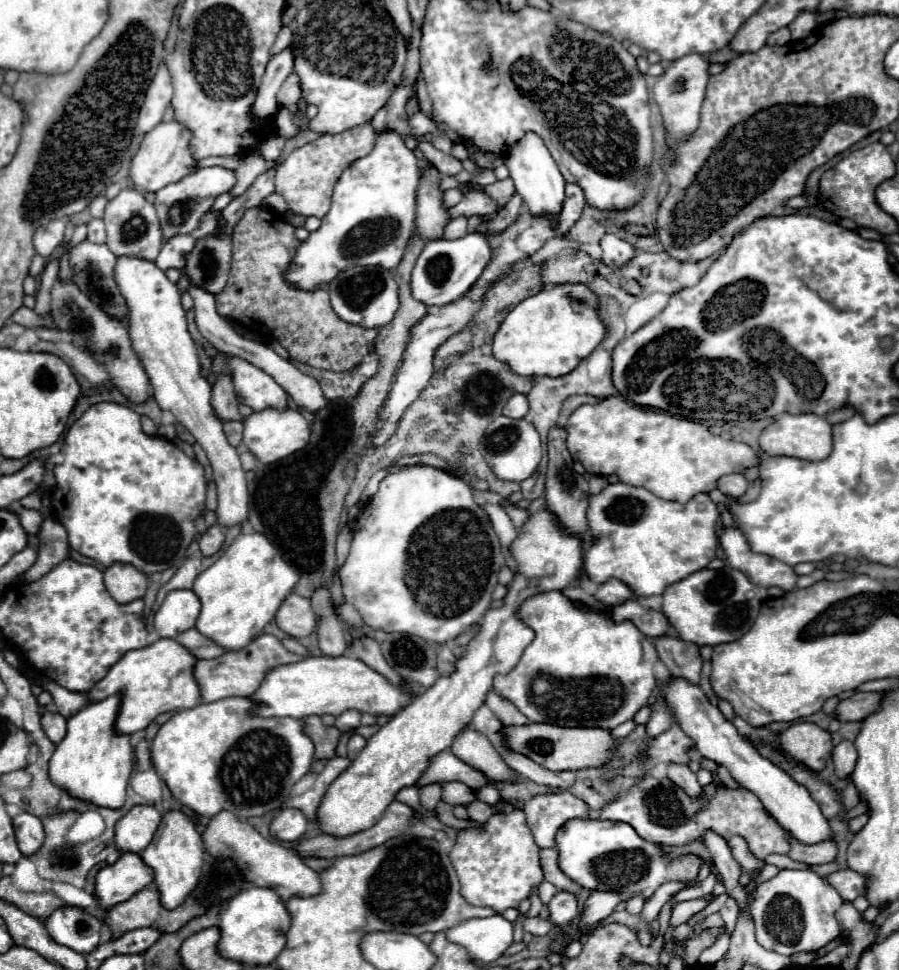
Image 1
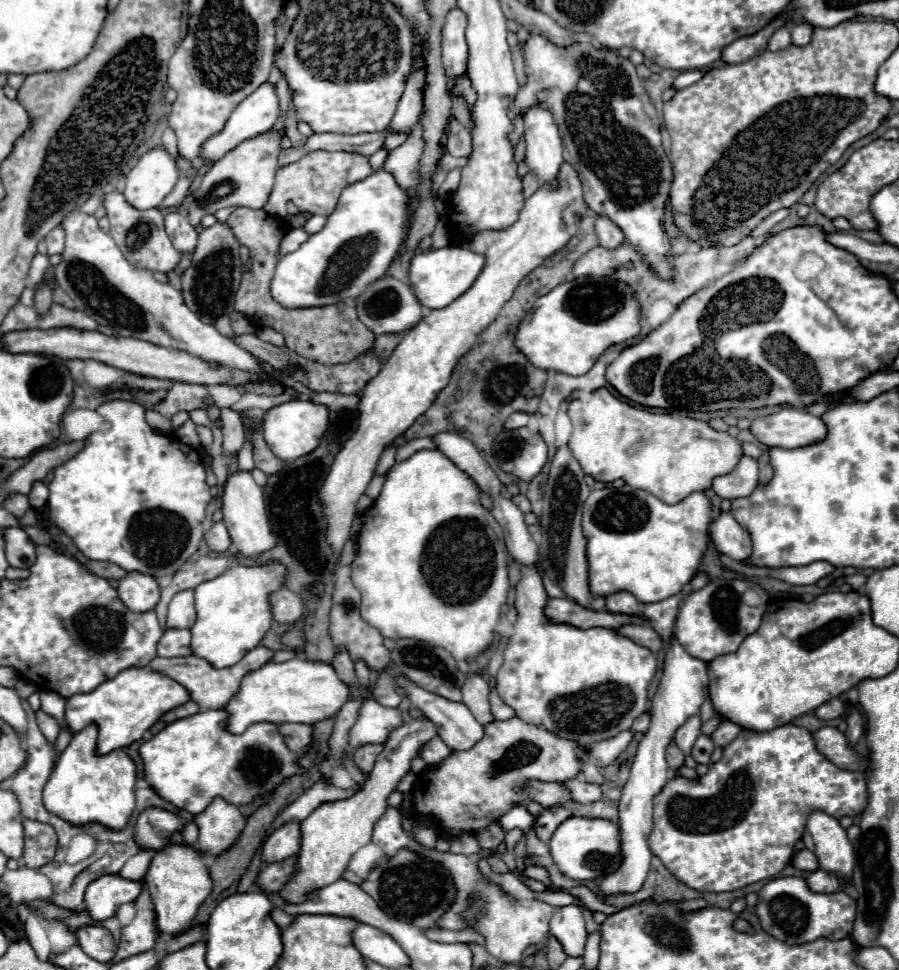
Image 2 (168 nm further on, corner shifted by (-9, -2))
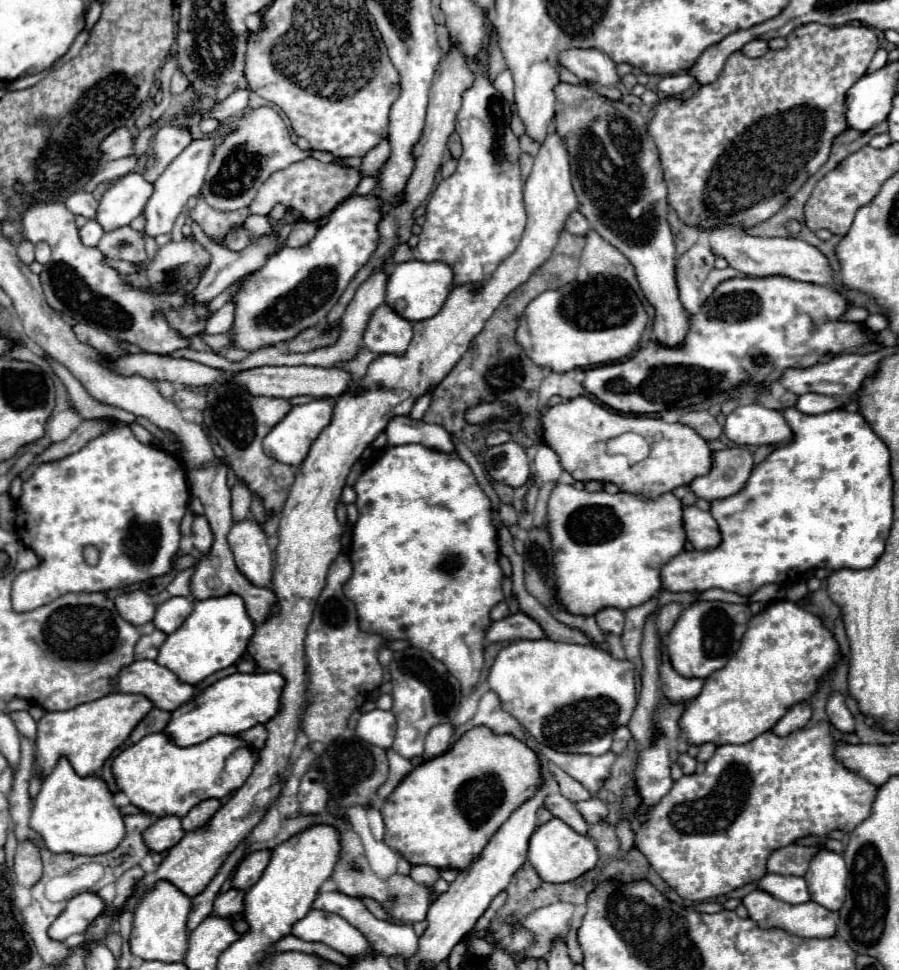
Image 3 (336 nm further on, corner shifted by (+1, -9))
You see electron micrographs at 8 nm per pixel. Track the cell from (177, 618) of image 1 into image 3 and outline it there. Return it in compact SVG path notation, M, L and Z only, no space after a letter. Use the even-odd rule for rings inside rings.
M172 597L164 601L162 605L158 605L154 615L156 629L160 629L166 635L174 633L186 621L186 615L190 615L192 607L194 607L192 601L186 597Z

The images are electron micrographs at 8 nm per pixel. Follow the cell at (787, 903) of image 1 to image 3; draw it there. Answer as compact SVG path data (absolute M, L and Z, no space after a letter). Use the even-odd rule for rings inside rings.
M752 891L748 893L742 903L748 909L748 915L760 925L760 927L782 927L792 935L798 937L832 937L836 933L836 925L838 925L838 913L836 911L828 911L822 905L808 901L808 903L800 903L800 905L788 905L782 903L778 899L774 899L772 895L768 895L766 891Z

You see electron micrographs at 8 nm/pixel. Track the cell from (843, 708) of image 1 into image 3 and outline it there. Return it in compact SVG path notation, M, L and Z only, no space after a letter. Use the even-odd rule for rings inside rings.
M798 703L798 705L792 705L786 715L772 727L772 733L778 735L778 737L786 737L802 727L806 727L806 723L810 721L812 717L812 711L806 703Z

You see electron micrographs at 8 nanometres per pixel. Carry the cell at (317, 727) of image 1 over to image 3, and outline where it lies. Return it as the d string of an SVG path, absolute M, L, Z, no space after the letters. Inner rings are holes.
M258 725L258 727L252 727L250 731L238 733L236 737L244 739L246 743L250 743L252 749L262 749L264 743L266 743L266 729L264 729L264 725Z

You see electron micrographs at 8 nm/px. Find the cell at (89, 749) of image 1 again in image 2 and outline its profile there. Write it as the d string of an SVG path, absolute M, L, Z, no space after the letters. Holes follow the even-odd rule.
M88 724L84 730L76 732L72 742L66 746L66 750L60 754L46 786L44 786L44 806L48 812L64 818L70 824L90 824L100 822L108 828L120 830L126 826L132 810L134 810L134 784L136 784L136 764L128 756L126 750L114 750L110 754L100 756L96 752L98 746L98 726Z

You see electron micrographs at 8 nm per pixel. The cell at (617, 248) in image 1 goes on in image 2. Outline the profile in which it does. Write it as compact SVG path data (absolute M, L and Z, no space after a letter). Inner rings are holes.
M600 216L596 220L596 234L600 238L602 248L618 248L626 242L620 228L616 228L616 224L612 224L612 220L608 220L606 216Z

